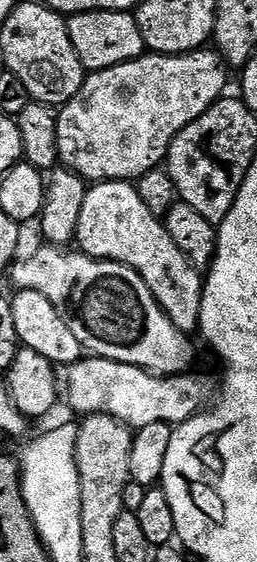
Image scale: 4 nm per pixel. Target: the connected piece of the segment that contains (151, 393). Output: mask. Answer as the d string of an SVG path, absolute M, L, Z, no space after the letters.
M90 355L74 365L61 366L56 380L64 405L66 401L72 412L77 415L103 413L137 431L148 427L148 423L164 423L171 427L183 425L189 417L199 416L211 404L209 379L194 372L160 377L147 369Z

